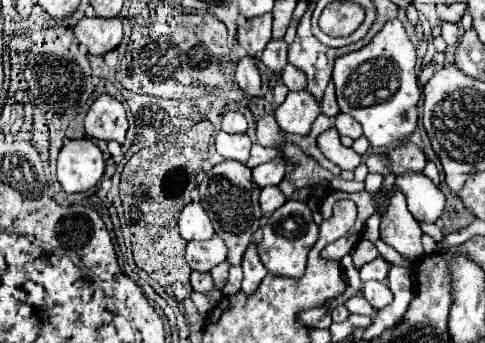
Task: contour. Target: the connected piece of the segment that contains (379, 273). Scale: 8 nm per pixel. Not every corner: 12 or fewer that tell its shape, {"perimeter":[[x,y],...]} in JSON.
{"perimeter":[[382,256],[360,268],[362,282],[386,280],[388,264]]}

